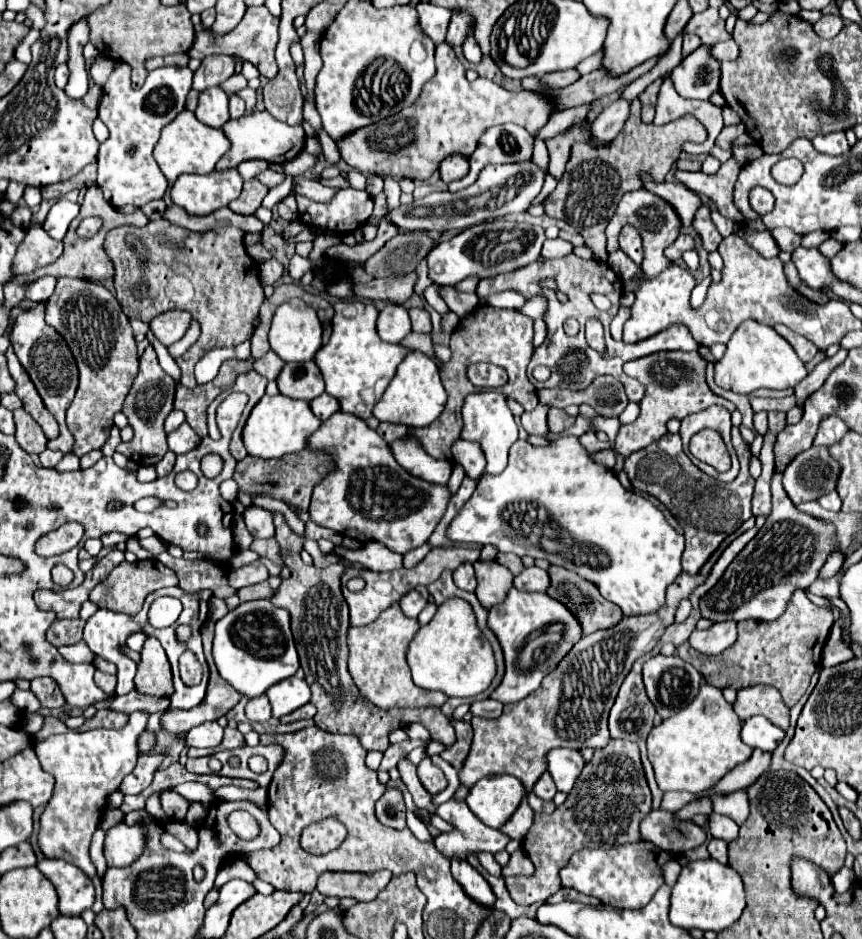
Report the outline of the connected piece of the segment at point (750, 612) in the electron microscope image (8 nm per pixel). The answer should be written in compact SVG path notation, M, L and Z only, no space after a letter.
M781 474L771 478L773 512L757 536L743 548L743 552L733 560L717 586L701 598L701 614L713 622L723 620L777 620L797 588L807 588L819 576L829 552L833 526L825 524L809 514L803 514L789 500L781 484Z

